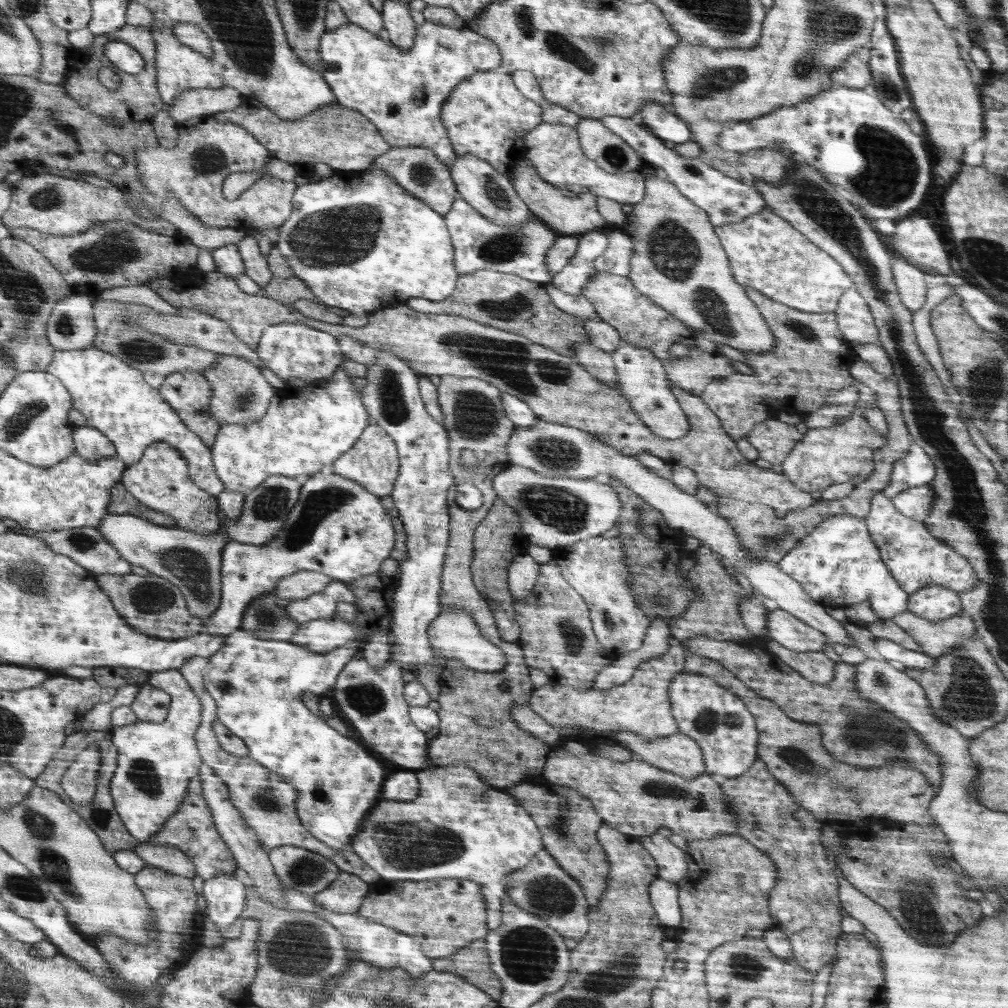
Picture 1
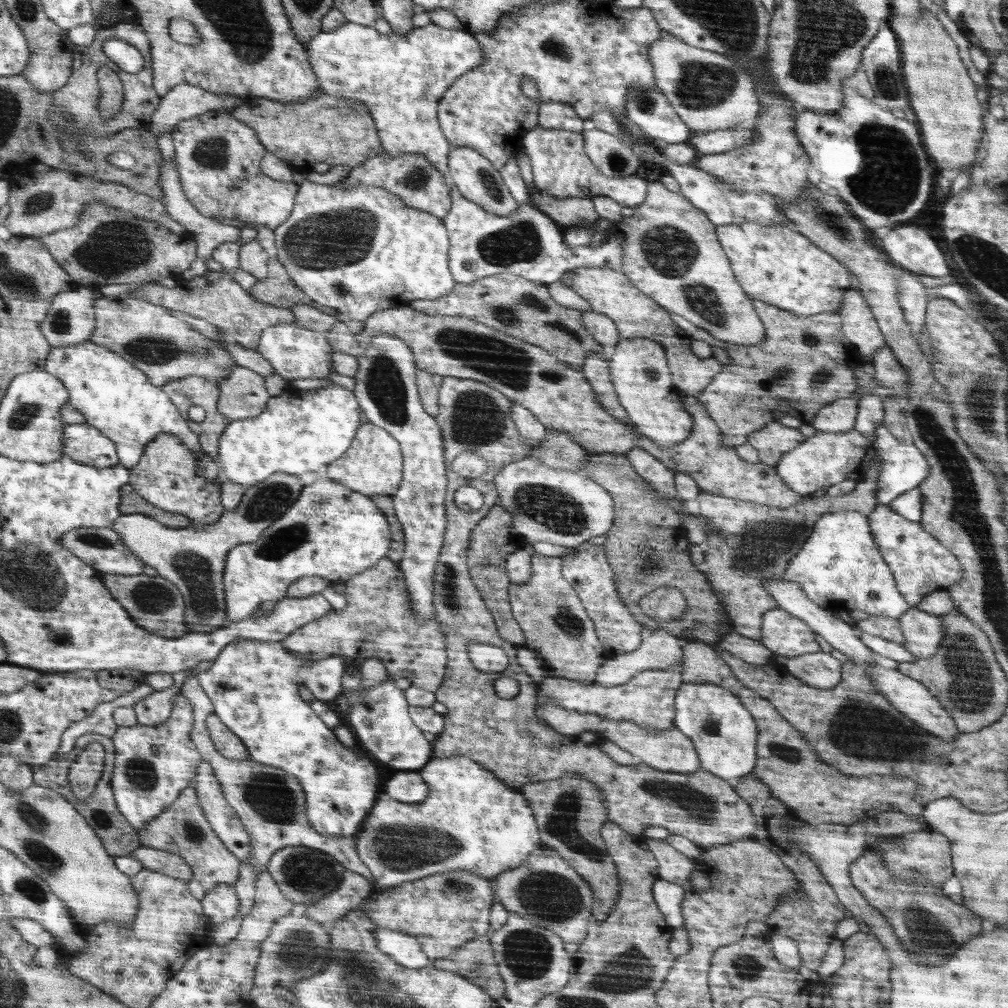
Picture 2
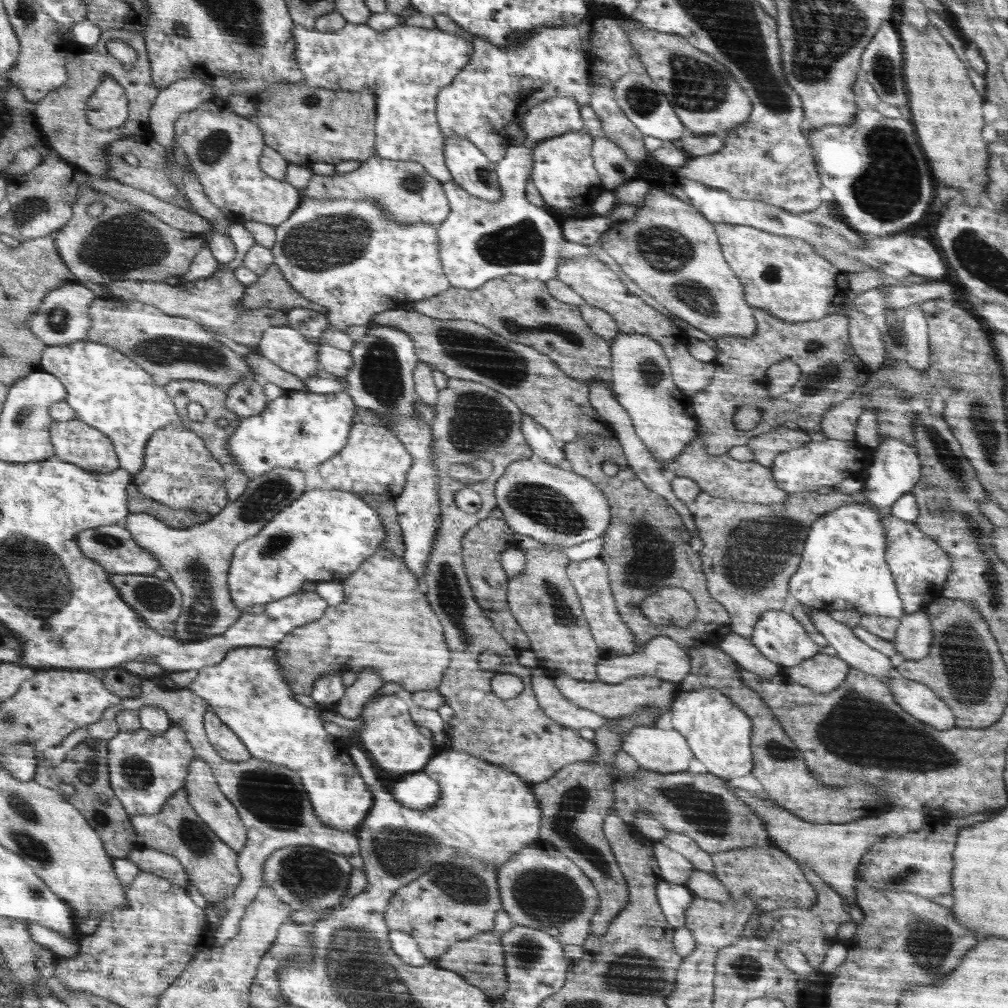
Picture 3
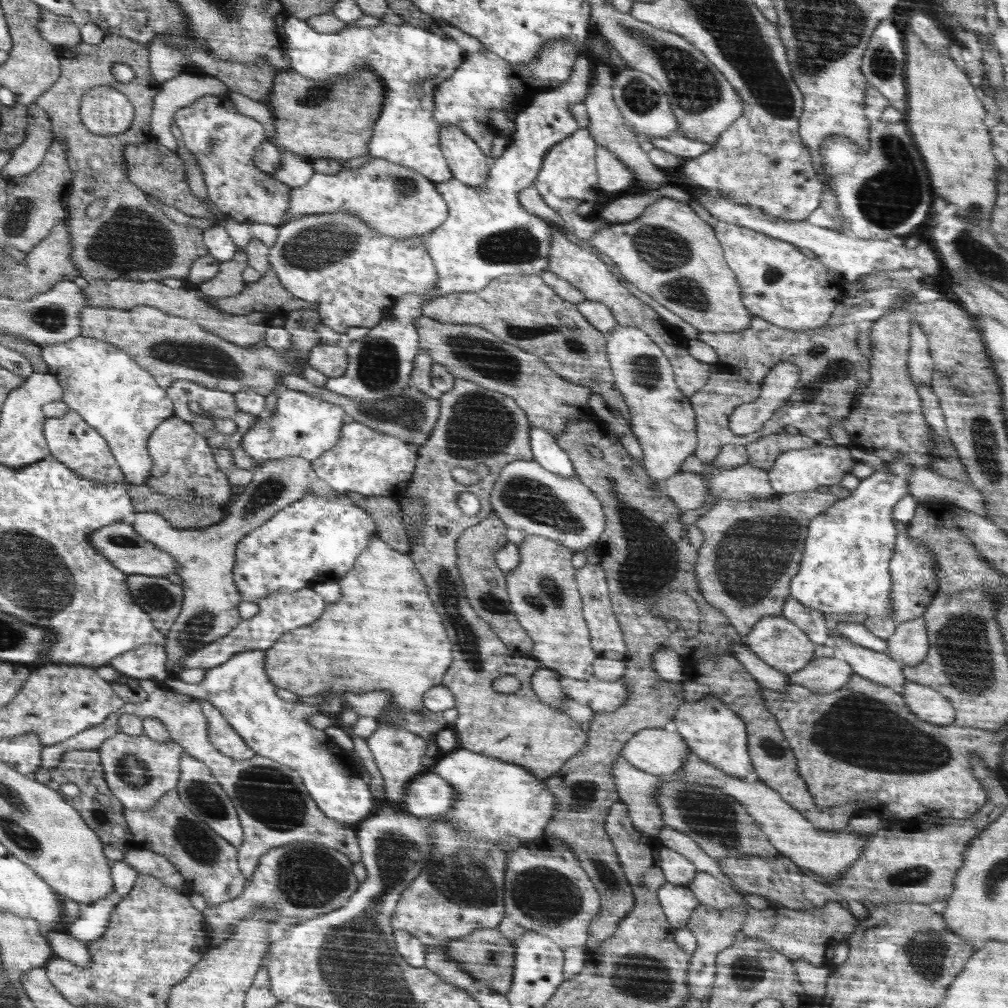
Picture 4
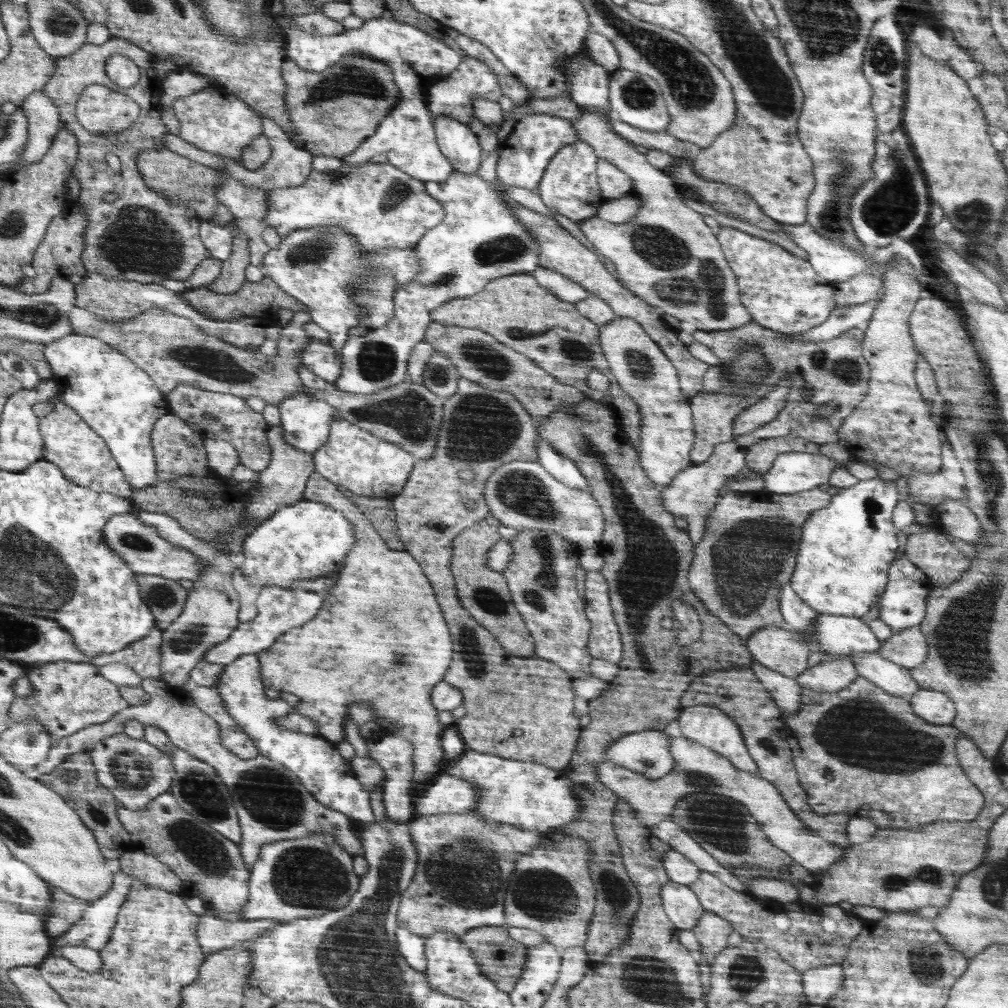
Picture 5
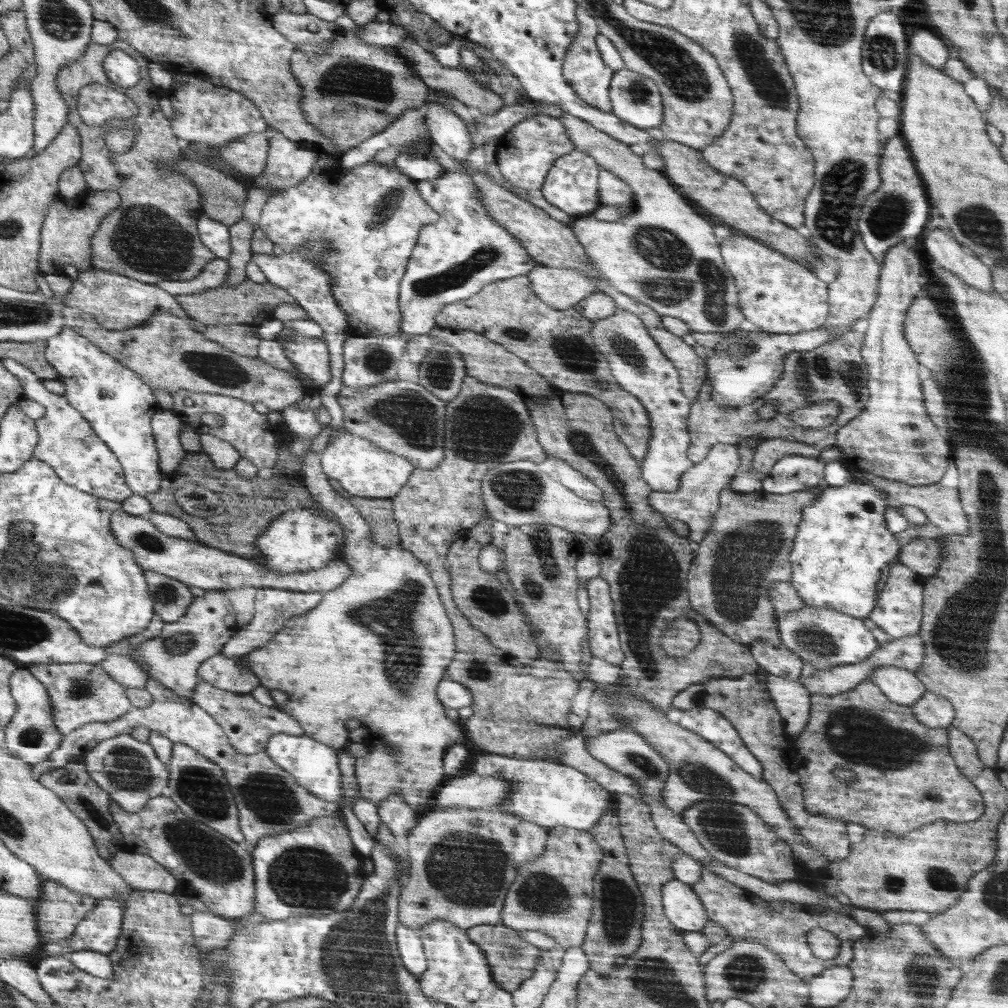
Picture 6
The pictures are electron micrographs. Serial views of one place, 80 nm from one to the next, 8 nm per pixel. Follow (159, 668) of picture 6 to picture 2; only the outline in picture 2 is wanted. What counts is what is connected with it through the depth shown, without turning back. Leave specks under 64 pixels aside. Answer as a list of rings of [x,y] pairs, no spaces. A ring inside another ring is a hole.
[[[276,472],[267,480],[247,487],[236,510],[227,510],[213,524],[176,528],[143,514],[124,514],[111,524],[134,555],[152,566],[160,576],[175,583],[186,601],[185,621],[189,632],[207,633],[219,629],[225,621],[223,570],[227,556],[236,546],[257,542],[265,530],[287,512],[306,488],[296,475]]]

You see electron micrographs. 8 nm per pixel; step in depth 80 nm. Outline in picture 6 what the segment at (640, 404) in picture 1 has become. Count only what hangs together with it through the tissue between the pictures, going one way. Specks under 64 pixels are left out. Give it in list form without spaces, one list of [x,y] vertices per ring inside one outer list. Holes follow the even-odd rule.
[[[617,310],[612,316],[591,321],[592,342],[606,356],[616,382],[640,400],[651,419],[650,450],[643,460],[643,478],[654,492],[672,492],[682,484],[687,470],[695,466],[688,458],[692,445],[689,417],[694,400],[682,396],[678,370],[656,345],[638,315]]]

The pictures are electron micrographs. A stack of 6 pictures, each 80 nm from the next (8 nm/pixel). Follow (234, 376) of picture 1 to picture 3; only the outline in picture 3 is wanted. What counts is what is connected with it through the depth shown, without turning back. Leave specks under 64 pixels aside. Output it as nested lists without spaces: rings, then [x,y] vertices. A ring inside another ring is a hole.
[[[246,377],[225,391],[228,411],[244,420],[256,417],[266,408],[266,396],[262,392],[262,385],[254,377]]]

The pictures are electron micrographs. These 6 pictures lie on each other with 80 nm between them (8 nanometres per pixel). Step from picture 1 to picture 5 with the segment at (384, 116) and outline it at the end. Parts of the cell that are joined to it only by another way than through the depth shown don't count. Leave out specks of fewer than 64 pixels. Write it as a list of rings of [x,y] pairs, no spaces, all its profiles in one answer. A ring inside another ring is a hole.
[[[387,15],[365,21],[358,29],[346,29],[332,36],[308,34],[296,25],[281,33],[288,42],[288,58],[299,64],[304,71],[322,73],[348,54],[367,54],[378,58],[380,63],[388,64],[395,72],[395,82],[402,91],[399,104],[371,137],[354,153],[341,159],[344,164],[361,165],[368,163],[375,154],[385,154],[388,163],[421,181],[442,182],[451,176],[454,167],[439,149],[438,139],[435,137],[434,117],[430,114],[427,104],[429,89],[439,82],[439,75],[445,78],[455,73],[459,67],[462,58],[456,50],[444,41],[432,38],[432,35],[426,34],[419,27],[394,21]]]

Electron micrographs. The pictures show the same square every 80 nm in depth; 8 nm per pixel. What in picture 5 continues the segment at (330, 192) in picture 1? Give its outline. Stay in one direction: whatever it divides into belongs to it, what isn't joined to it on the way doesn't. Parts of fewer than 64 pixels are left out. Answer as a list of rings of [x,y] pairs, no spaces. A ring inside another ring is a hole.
[[[310,227],[296,229],[286,234],[276,248],[271,248],[263,258],[265,276],[288,295],[308,306],[311,320],[330,334],[328,343],[341,354],[349,340],[350,328],[359,326],[364,312],[356,306],[352,295],[362,278],[360,275],[370,267],[380,273],[396,276],[398,288],[412,283],[416,271],[420,271],[420,259],[416,248],[380,249],[375,253],[361,253],[361,244],[340,227]]]

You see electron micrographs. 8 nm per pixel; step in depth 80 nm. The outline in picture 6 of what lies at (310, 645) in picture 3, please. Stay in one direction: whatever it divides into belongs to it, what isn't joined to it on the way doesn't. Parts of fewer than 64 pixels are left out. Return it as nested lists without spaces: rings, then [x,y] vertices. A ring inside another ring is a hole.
[[[308,451],[305,453],[305,458],[301,462],[303,468],[303,474],[305,479],[305,488],[312,495],[321,508],[329,510],[336,519],[342,523],[345,530],[346,536],[346,550],[342,559],[344,563],[350,567],[350,576],[342,582],[338,589],[324,592],[322,602],[315,606],[314,609],[309,610],[301,614],[301,616],[293,616],[285,628],[279,630],[275,634],[275,638],[269,642],[266,646],[257,648],[254,653],[250,652],[247,654],[249,658],[249,666],[253,673],[259,678],[260,684],[264,688],[271,690],[282,690],[289,696],[289,701],[285,705],[280,705],[280,710],[291,714],[296,717],[303,726],[304,735],[310,738],[315,738],[317,742],[326,746],[334,746],[336,749],[346,748],[346,734],[347,722],[350,718],[356,720],[362,728],[365,728],[368,732],[368,739],[378,738],[380,742],[386,744],[387,752],[374,753],[372,756],[367,758],[358,758],[355,762],[355,777],[360,789],[359,794],[364,798],[372,799],[372,802],[376,802],[379,805],[380,801],[383,801],[388,795],[402,795],[405,801],[408,802],[408,806],[414,810],[414,812],[421,817],[423,814],[432,811],[434,806],[435,796],[444,782],[447,781],[446,772],[443,768],[443,760],[447,756],[447,752],[452,746],[464,746],[468,747],[469,750],[474,754],[479,751],[475,748],[470,741],[467,739],[466,730],[463,729],[462,720],[452,721],[448,719],[444,713],[443,703],[439,701],[438,697],[438,686],[439,682],[444,679],[447,666],[452,662],[454,653],[456,652],[455,647],[455,636],[454,629],[450,619],[447,617],[443,602],[440,600],[440,595],[436,590],[436,585],[433,583],[431,576],[429,575],[428,569],[421,562],[421,559],[416,558],[410,551],[406,550],[401,544],[394,545],[391,547],[378,546],[374,544],[373,534],[371,533],[371,526],[367,523],[367,520],[355,509],[355,506],[349,503],[348,499],[345,499],[339,492],[336,492],[332,485],[329,483],[329,478],[322,472],[320,464],[319,453],[315,451]]]

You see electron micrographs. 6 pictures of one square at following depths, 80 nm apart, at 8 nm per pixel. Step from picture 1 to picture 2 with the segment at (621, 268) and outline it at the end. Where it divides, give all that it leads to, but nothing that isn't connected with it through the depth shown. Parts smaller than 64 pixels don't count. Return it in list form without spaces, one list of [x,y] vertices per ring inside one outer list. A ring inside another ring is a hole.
[[[512,154],[511,160],[500,172],[508,190],[519,202],[519,208],[508,216],[489,214],[478,203],[460,194],[458,187],[448,179],[452,205],[450,212],[442,221],[447,227],[451,245],[448,268],[457,284],[472,284],[478,282],[480,278],[511,273],[547,286],[560,280],[563,274],[572,268],[608,267],[614,271],[621,271],[623,266],[621,236],[608,237],[599,248],[589,248],[589,245],[574,248],[565,246],[564,229],[531,204],[530,194],[517,166],[516,155]]]

